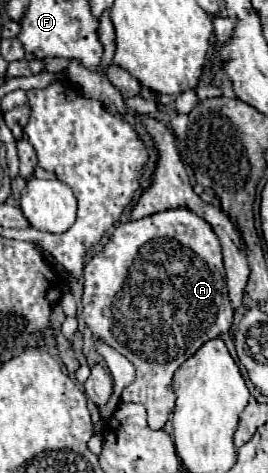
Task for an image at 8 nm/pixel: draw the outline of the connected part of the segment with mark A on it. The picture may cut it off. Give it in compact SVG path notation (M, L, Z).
M169 208L137 222L125 222L117 226L103 246L83 268L83 316L93 336L107 342L137 370L137 378L125 388L121 396L125 402L143 404L147 410L147 424L151 430L163 430L169 414L175 406L173 374L189 360L205 342L221 338L229 332L233 322L233 310L227 298L225 268L221 244L213 228L189 208Z

